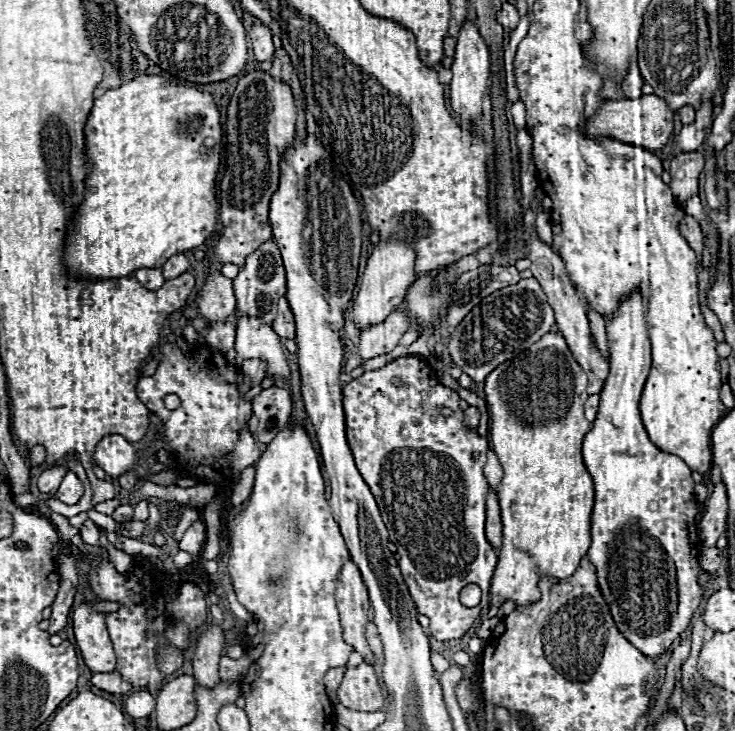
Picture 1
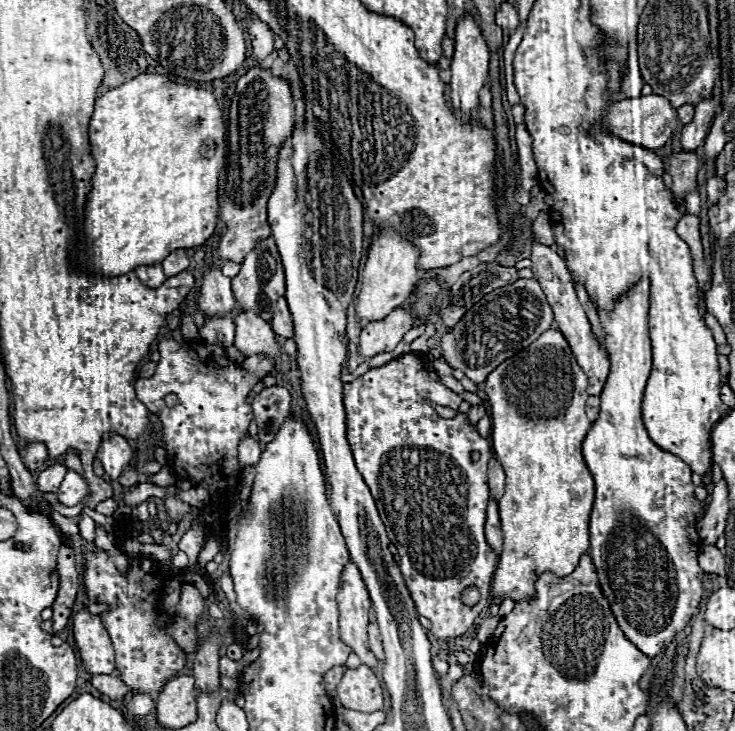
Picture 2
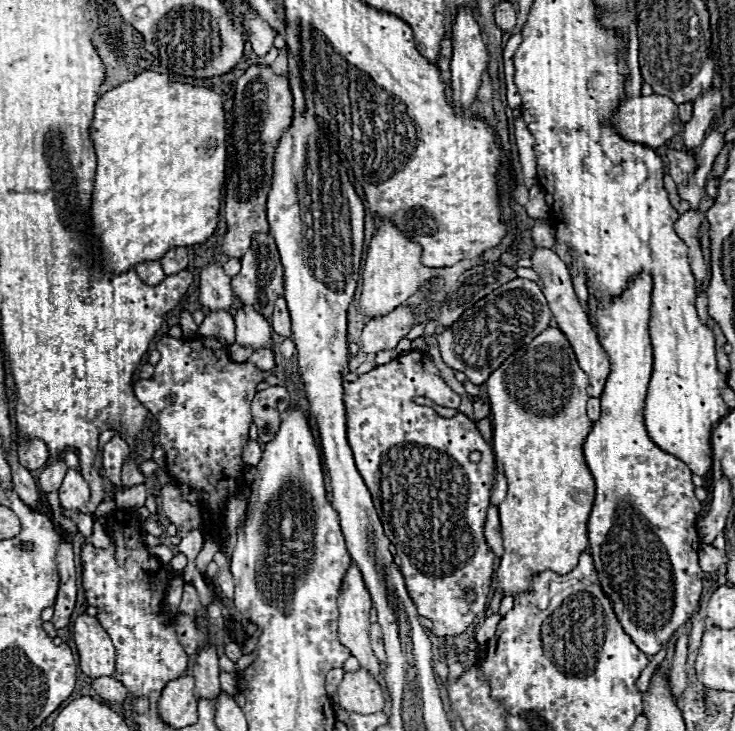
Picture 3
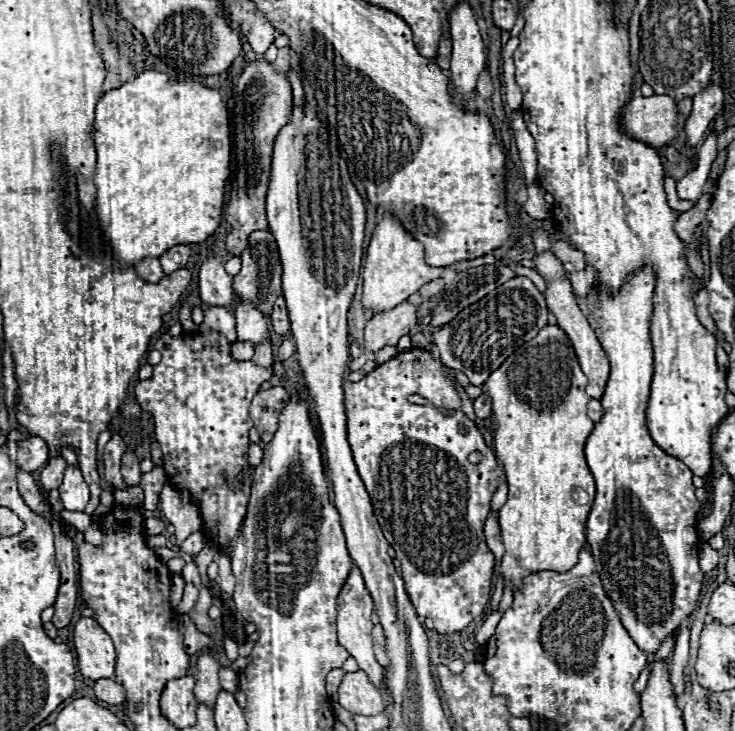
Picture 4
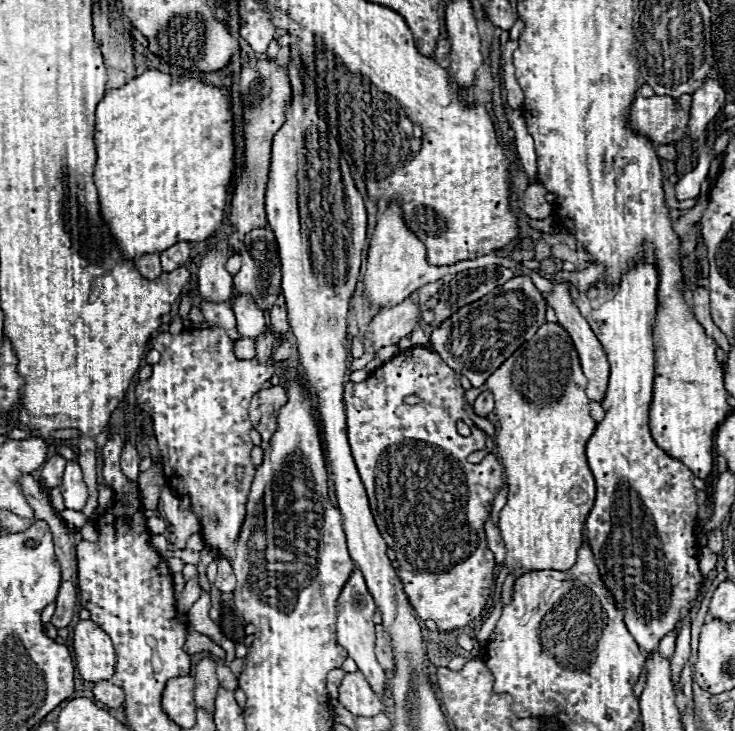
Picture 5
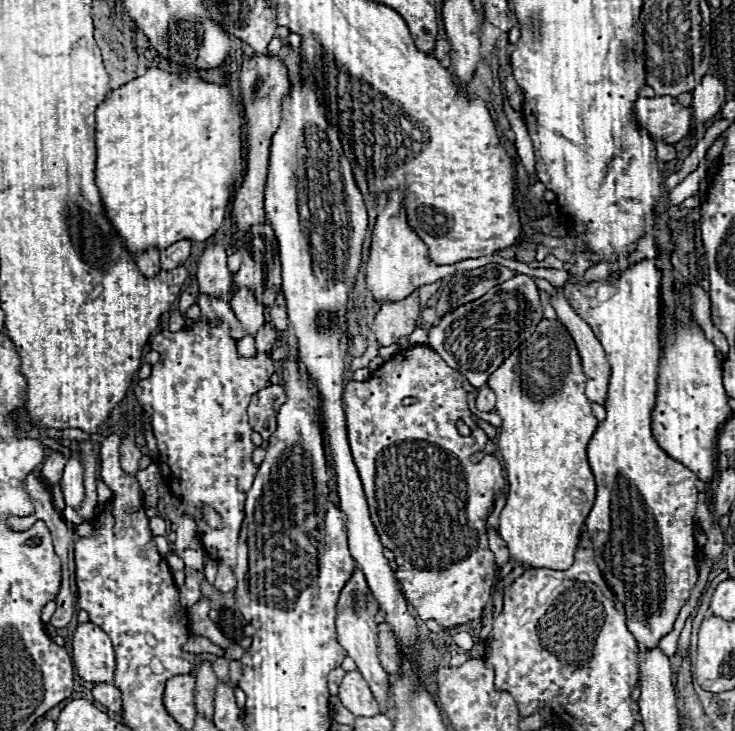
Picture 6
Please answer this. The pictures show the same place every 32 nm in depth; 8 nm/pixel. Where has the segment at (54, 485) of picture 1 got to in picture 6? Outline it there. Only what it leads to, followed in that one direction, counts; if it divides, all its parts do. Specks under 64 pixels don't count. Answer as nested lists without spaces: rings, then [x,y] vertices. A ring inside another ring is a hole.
[[[52,452],[44,464],[42,464],[42,480],[48,486],[56,486],[62,480],[62,472],[64,472],[64,464],[66,464],[66,456],[62,456],[60,452]]]

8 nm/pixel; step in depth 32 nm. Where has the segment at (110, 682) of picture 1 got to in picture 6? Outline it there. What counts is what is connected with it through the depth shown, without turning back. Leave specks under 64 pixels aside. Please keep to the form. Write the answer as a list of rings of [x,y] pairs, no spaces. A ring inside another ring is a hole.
[[[96,684],[94,690],[94,700],[100,702],[102,706],[108,708],[108,712],[120,712],[122,708],[122,692],[114,684]]]

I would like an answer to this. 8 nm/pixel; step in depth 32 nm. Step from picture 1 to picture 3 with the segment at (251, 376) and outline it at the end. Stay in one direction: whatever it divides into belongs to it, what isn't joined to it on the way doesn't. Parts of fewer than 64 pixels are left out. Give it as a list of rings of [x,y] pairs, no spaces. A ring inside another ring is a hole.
[[[258,350],[258,352],[254,352],[250,358],[248,358],[248,362],[250,364],[254,364],[256,368],[260,368],[260,370],[274,370],[274,356],[272,356],[272,352],[270,350]]]

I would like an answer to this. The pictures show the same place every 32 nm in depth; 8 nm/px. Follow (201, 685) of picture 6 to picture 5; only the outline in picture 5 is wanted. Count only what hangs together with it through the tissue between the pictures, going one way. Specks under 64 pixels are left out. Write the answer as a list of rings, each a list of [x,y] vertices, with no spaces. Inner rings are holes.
[[[202,658],[196,664],[194,678],[196,678],[196,688],[194,688],[196,706],[206,708],[208,712],[214,712],[214,698],[220,688],[216,678],[216,662],[212,658]]]

